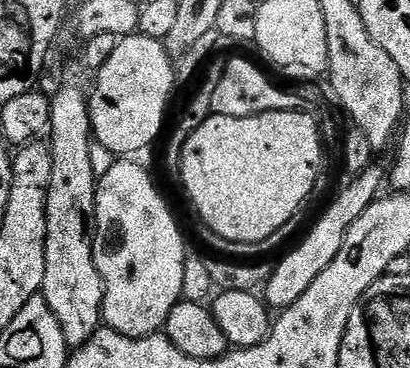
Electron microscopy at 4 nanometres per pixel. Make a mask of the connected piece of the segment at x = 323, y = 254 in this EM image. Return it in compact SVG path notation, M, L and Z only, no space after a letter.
M376 167L365 168L353 179L356 181L349 188L342 189L337 194L336 201L321 214L320 221L305 234L304 241L280 265L275 265L271 269L271 276L268 277L262 288L262 299L269 309L283 310L294 306L294 302L298 302L298 298L302 298L302 294L306 294L306 290L310 290L314 278L318 278L318 274L322 274L322 270L326 270L326 266L330 266L330 262L334 262L334 258L338 258L338 250L342 250L342 242L346 238L350 226L354 226L354 222L358 222L361 214L381 195L380 187L386 184L385 169L383 172L382 169Z

